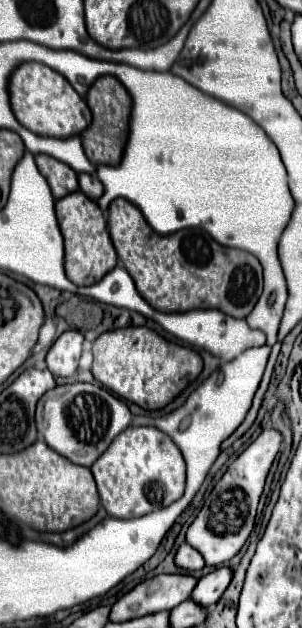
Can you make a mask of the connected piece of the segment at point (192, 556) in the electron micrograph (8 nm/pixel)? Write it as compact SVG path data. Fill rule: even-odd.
M182 543L178 547L178 553L174 557L174 563L184 569L184 571L200 571L204 567L204 561L202 561L202 555L192 549L188 543Z

